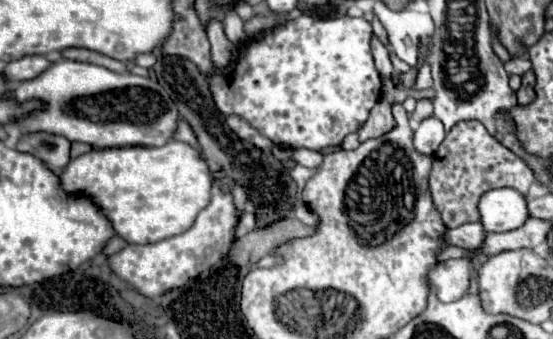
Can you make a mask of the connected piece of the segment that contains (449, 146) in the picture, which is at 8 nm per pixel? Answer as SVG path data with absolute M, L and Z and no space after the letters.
M463 120L451 128L437 152L433 154L433 168L429 176L429 192L435 208L439 210L443 224L455 228L465 222L477 222L479 214L473 212L473 206L479 202L479 196L491 188L515 188L527 196L529 186L535 182L533 170L515 156L509 148L499 144L479 120Z

